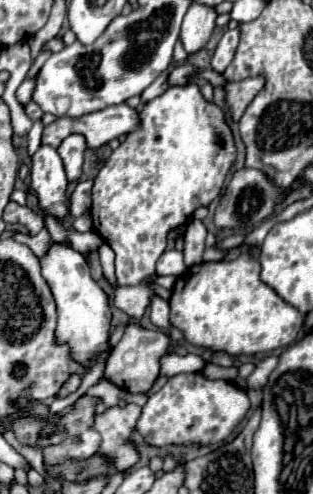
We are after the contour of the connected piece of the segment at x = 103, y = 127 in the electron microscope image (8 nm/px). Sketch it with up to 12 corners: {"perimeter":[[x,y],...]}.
{"perimeter":[[109,106],[81,118],[57,118],[41,144],[57,148],[81,134],[99,148],[137,128],[137,110]]}

